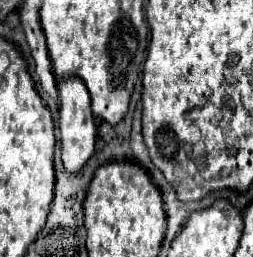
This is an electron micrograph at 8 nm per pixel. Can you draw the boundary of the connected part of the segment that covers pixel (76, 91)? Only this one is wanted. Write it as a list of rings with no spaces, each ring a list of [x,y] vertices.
[[[68,78],[58,82],[60,88],[60,134],[62,134],[62,162],[64,168],[72,174],[80,172],[82,166],[90,160],[96,148],[96,124],[90,110],[88,90],[84,88],[82,80]]]

